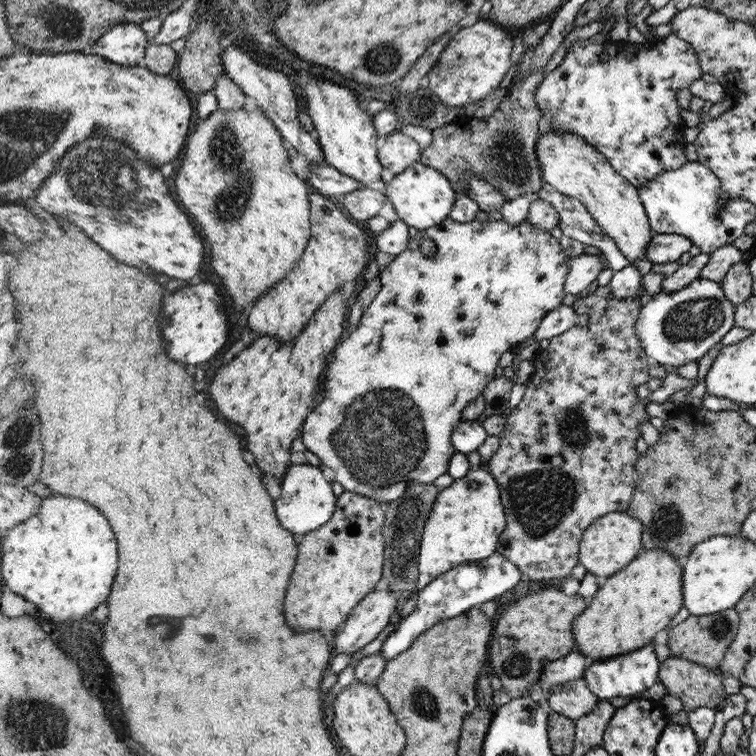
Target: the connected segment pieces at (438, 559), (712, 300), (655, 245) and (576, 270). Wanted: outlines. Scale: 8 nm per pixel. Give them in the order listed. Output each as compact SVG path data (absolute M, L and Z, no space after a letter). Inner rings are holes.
M485 467L470 470L464 478L442 489L437 498L438 504L434 504L434 516L430 516L430 524L426 520L426 536L421 536L417 567L419 579L415 593L403 604L399 622L416 609L420 590L434 579L460 564L488 559L496 553L502 532L508 527L508 514L502 502L500 484Z
M698 278L676 292L664 293L652 296L644 301L641 318L637 320L637 335L641 344L650 355L652 362L668 367L669 369L684 366L688 362L698 362L704 354L721 341L730 330L735 327L735 312L733 302L726 297L725 291L720 283L714 280Z
M654 233L652 242L645 258L654 264L666 264L678 261L684 252L688 252L693 242L680 233L660 234Z
M593 250L572 257L569 278L565 284L566 293L578 296L584 288L588 288L604 268L602 264L603 258Z

